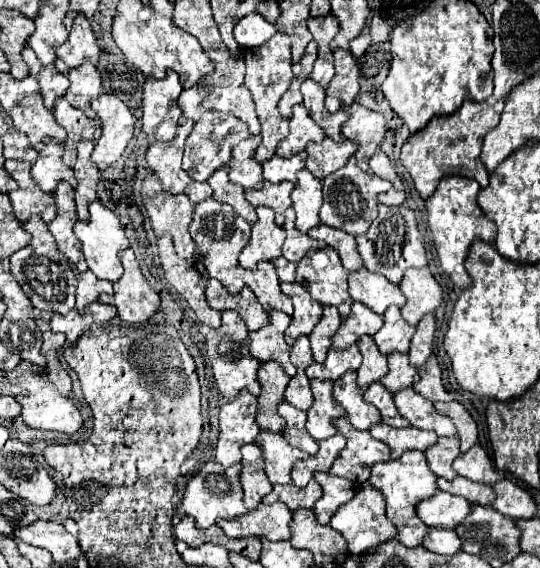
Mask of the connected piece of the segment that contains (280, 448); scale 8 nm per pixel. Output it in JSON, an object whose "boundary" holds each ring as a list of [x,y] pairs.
{"boundary":[[[261,432],[257,444],[263,446],[265,458],[265,474],[271,484],[289,484],[291,468],[297,460],[305,460],[309,454],[293,448],[283,434]]]}

